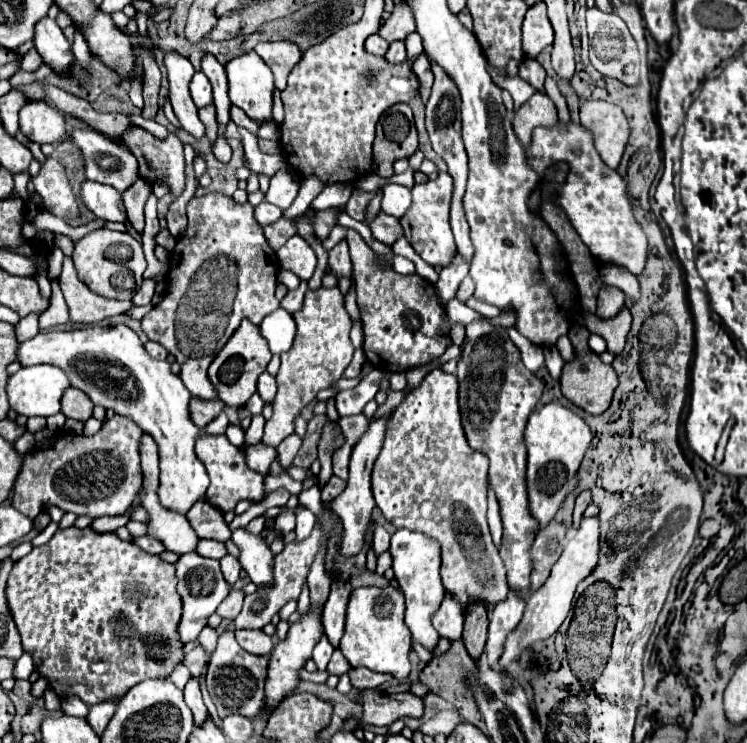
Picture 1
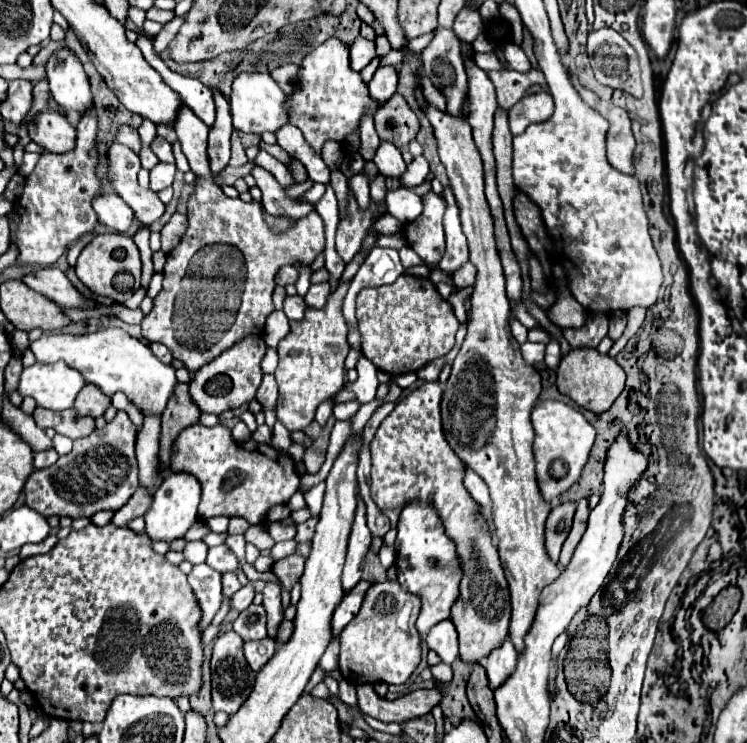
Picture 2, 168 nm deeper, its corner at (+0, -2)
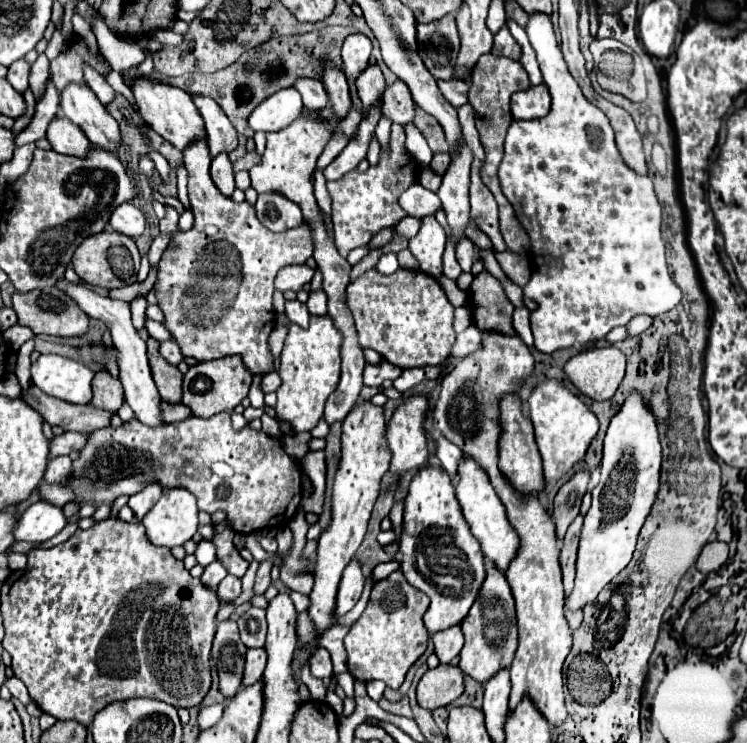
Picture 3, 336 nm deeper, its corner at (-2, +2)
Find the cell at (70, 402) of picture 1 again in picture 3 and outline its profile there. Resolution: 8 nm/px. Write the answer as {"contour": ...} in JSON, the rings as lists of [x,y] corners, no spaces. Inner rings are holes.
{"contour":[[[104,370],[96,372],[96,376],[92,380],[92,390],[94,390],[92,404],[102,410],[118,412],[118,408],[124,404],[124,390],[122,390],[120,380],[112,378]]]}

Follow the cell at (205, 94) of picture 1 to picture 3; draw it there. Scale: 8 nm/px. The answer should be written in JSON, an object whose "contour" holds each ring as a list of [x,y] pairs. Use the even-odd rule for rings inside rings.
{"contour":[[[194,96],[194,104],[200,110],[206,134],[208,134],[208,146],[210,146],[210,158],[222,152],[232,152],[238,146],[238,132],[226,118],[226,114],[220,110],[220,106],[208,98],[208,96]]]}

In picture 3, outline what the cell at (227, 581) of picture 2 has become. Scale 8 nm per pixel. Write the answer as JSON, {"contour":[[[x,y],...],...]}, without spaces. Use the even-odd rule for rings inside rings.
{"contour":[[[228,574],[216,588],[216,594],[222,602],[234,602],[240,596],[240,592],[242,592],[242,582],[232,574]]]}

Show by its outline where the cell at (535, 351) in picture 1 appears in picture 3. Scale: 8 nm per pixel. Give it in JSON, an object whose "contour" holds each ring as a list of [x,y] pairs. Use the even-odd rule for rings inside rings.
{"contour":[[[532,14],[528,18],[526,32],[528,32],[532,48],[536,50],[536,58],[538,58],[538,64],[540,64],[540,72],[544,76],[544,84],[548,86],[548,90],[552,94],[552,108],[550,108],[550,112],[544,118],[538,118],[538,120],[514,120],[510,124],[506,140],[504,140],[504,158],[502,158],[500,168],[498,168],[498,180],[500,180],[500,188],[502,188],[504,196],[508,198],[508,202],[512,204],[512,208],[516,212],[518,222],[522,224],[522,228],[526,230],[526,234],[530,238],[532,278],[524,286],[524,294],[538,304],[538,308],[530,314],[530,328],[532,328],[532,334],[534,334],[534,346],[536,346],[536,350],[540,350],[544,354],[552,354],[552,352],[562,350],[562,348],[572,348],[574,344],[588,344],[588,342],[594,342],[594,340],[602,340],[612,328],[626,326],[634,316],[646,314],[646,316],[654,318],[658,314],[670,312],[682,300],[682,292],[678,290],[676,282],[672,280],[672,274],[670,274],[668,264],[666,264],[666,242],[662,238],[662,206],[658,204],[658,198],[654,194],[652,180],[648,176],[636,174],[622,160],[622,156],[620,156],[620,152],[616,148],[616,142],[614,142],[614,130],[612,130],[606,114],[584,98],[580,86],[570,76],[568,66],[566,66],[566,62],[562,58],[560,46],[556,44],[550,16],[546,16],[546,14]]]}

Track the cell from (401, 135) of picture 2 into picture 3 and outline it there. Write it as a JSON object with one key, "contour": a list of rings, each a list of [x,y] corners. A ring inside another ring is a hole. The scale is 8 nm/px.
{"contour":[[[396,80],[384,90],[382,114],[386,114],[396,124],[408,124],[414,118],[414,100],[408,86],[402,80]]]}

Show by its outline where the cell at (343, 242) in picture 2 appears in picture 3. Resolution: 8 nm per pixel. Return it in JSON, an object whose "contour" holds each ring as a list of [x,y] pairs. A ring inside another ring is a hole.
{"contour":[[[392,124],[390,132],[390,150],[380,152],[380,160],[376,166],[370,166],[366,172],[352,170],[344,174],[336,182],[326,182],[328,194],[332,198],[332,224],[336,248],[342,256],[348,256],[350,250],[366,246],[374,234],[384,228],[394,228],[406,212],[400,208],[400,194],[416,182],[418,162],[404,148],[404,128],[400,124]]]}

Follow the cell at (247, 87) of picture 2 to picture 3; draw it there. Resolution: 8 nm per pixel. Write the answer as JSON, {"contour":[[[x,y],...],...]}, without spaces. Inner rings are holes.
{"contour":[[[284,88],[258,104],[248,118],[248,124],[254,132],[276,132],[292,124],[302,114],[302,110],[304,106],[298,90]]]}

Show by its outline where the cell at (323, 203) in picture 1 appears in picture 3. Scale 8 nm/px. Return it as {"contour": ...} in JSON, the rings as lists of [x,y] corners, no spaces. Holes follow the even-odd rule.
{"contour":[[[260,194],[254,208],[256,218],[272,232],[284,232],[302,224],[300,208],[280,194]]]}

